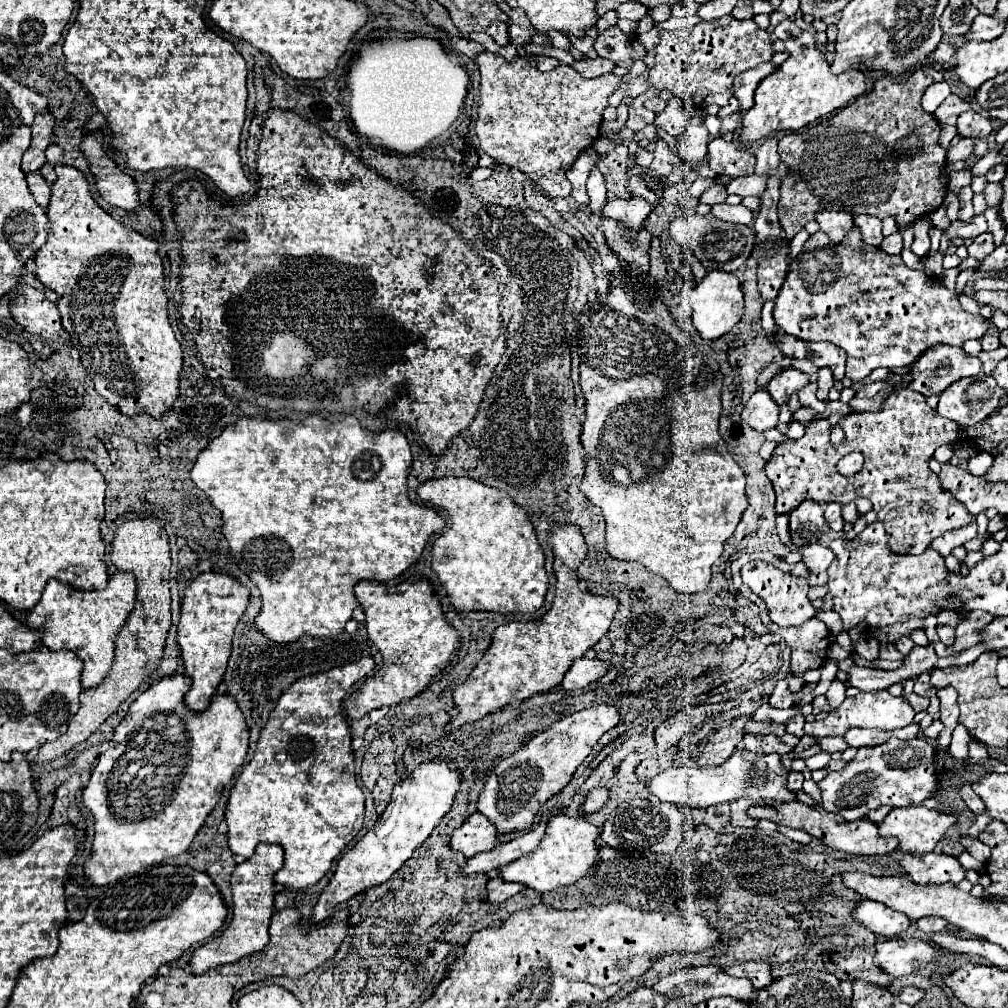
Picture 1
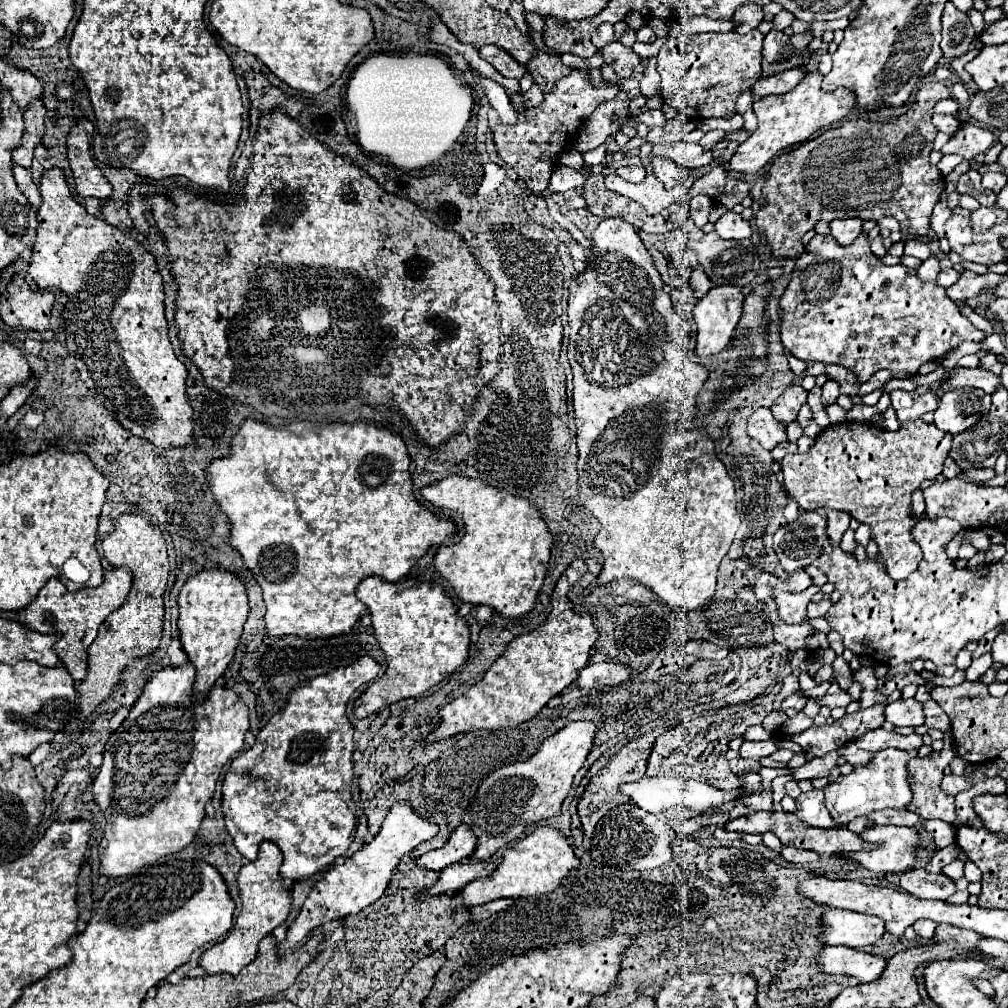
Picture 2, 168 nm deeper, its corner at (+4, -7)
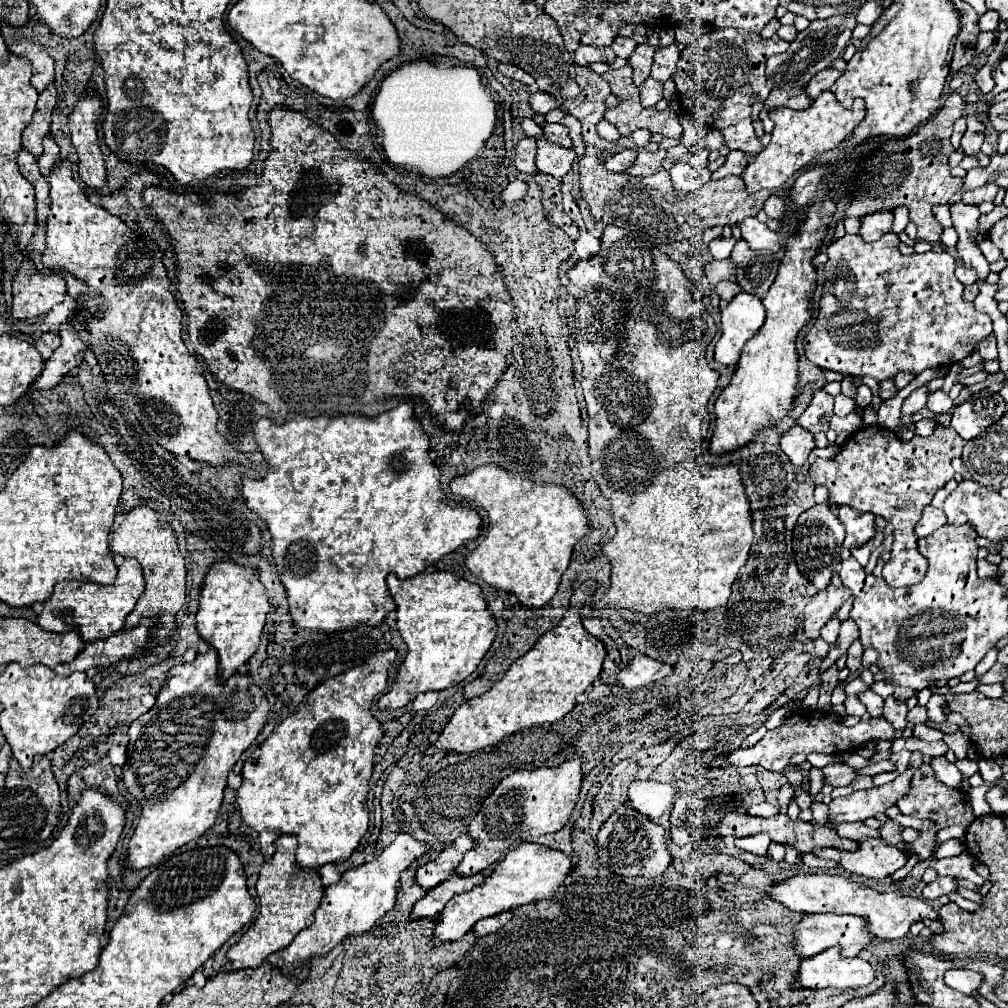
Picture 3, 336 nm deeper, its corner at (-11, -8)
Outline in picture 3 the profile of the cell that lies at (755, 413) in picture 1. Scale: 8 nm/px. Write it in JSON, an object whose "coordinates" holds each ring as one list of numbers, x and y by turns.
{"coordinates":[[796,424,780,436,780,448,794,466,802,466,804,460,808,458,810,450,814,448,814,438,808,430,804,430,802,426]]}

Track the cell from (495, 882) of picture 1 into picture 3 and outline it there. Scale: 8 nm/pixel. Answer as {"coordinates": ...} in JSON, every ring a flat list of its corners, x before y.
{"coordinates":[[502,912,502,914,488,916,488,918,484,918,484,920,478,920,478,922,474,924,474,934,476,934,476,936,492,934,492,932,496,932,500,926,504,926,510,918,512,918,512,912]]}

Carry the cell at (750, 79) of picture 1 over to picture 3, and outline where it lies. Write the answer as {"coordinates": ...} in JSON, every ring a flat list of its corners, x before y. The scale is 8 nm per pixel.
{"coordinates":[[834,68,820,70,820,74,816,74,816,78,812,78,812,82,808,82,808,86,806,86,808,98,818,98,822,92,832,90,832,88,834,88,834,82,838,80,840,74,842,74,842,72,838,72,838,70,834,70]]}

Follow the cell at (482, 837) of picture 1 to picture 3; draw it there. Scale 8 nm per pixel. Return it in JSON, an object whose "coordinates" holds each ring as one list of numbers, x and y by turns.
{"coordinates":[[468,834,460,836,460,838,454,840,450,846,446,846,444,852,442,852,436,860,432,860,432,862,428,862,428,864,424,864,424,866,418,868,418,872,416,872,416,882,418,882,422,888,430,890,430,888,438,886,440,882,448,880,448,876,454,874,456,866,462,862,464,854,466,854,468,850,472,850,474,844,476,844,476,842,474,842]]}

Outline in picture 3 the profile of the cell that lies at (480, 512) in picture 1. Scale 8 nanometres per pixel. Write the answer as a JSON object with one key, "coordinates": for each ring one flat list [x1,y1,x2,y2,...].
{"coordinates":[[488,464,450,482,450,492,476,500,488,512,488,536,466,556,466,568,498,590,514,594,526,608,542,608,556,594,574,544,588,532,588,520,570,490,536,484]]}

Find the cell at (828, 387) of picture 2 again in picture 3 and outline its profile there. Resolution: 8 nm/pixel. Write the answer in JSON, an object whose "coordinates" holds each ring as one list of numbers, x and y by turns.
{"coordinates":[[860,384,860,386,856,388,856,396,854,396,856,406,858,406,858,408,864,408,864,406,870,404,870,400,872,400,872,392,870,392,870,388,864,386,864,384]]}

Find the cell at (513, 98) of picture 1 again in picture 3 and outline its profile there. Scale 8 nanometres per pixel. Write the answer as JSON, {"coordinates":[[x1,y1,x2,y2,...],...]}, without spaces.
{"coordinates":[[524,136,518,146,516,146,516,158,514,158,514,166,520,172,530,172,536,174,536,138,532,136]]}

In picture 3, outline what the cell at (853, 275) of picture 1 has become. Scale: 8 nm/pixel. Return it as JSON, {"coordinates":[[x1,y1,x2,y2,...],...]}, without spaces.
{"coordinates":[[894,232,884,234,872,244,864,242,860,236,846,234,826,248,828,262,824,264,826,282,820,298,820,310,814,326,802,342,806,358,812,364,822,370,834,370,852,376,866,374,876,380,888,380,898,372,920,374,928,368,960,362,992,334,990,316,976,312,972,304,962,300,964,286,954,276,956,260,950,254,926,252,902,256,898,252,898,244,900,240]]}

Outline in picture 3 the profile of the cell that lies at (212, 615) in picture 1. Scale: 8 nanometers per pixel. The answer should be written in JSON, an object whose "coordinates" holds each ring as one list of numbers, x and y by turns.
{"coordinates":[[226,560,216,562,206,574,198,598,196,628,202,640,206,640,206,644,218,652,218,670,222,682,234,676,238,672,238,666,246,664,258,650,268,610,270,604,266,598,266,588,250,566]]}

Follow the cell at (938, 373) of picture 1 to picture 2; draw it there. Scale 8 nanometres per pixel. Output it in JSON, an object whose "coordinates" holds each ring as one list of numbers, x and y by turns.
{"coordinates":[[975,367,975,369,957,369,945,381,945,385,941,387,941,391,945,393,949,389,961,389,963,385,983,389,985,393,991,395,991,393,995,393,1001,387,1001,379,999,379,999,375,995,375,991,371,985,371,981,367]]}

